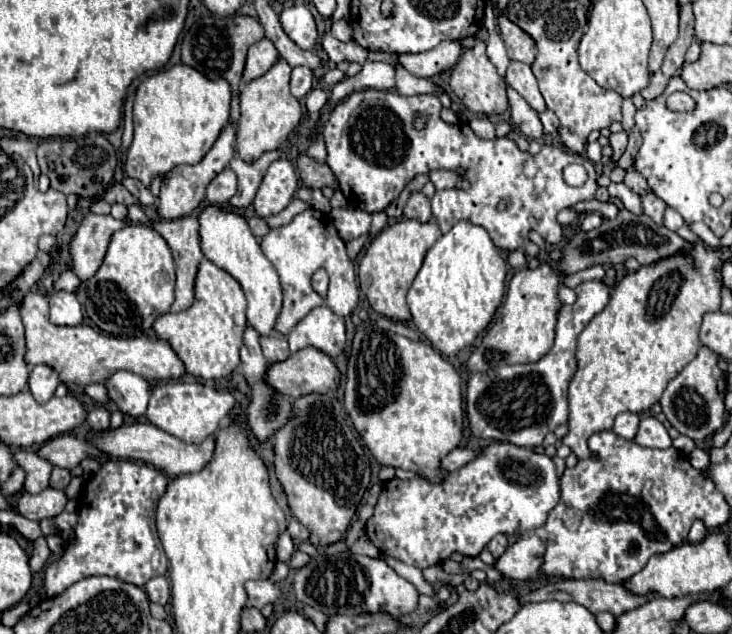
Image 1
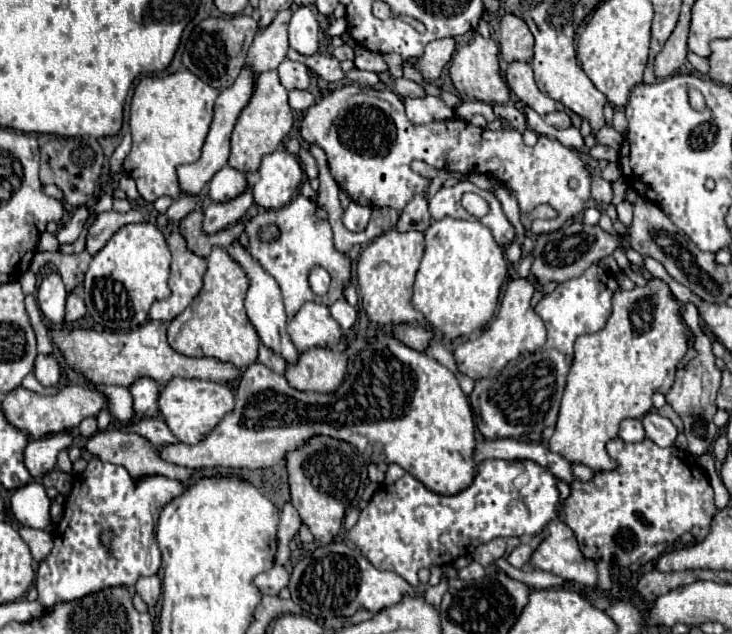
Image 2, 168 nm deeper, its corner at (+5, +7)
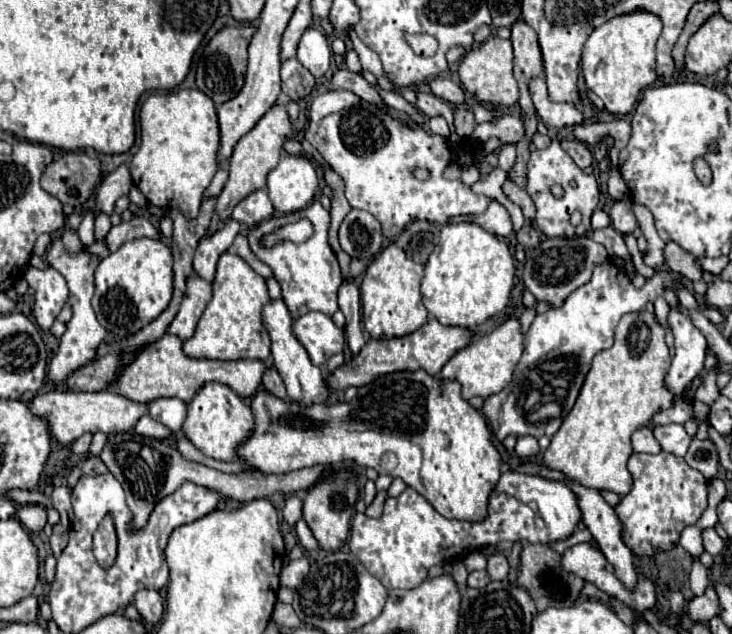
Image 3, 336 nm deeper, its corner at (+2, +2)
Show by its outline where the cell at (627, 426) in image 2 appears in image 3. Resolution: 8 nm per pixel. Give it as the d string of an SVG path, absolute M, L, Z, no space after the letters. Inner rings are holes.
M639 428L639 430L635 430L633 436L631 436L631 444L633 444L635 452L647 452L647 454L661 452L661 446L653 438L651 428Z

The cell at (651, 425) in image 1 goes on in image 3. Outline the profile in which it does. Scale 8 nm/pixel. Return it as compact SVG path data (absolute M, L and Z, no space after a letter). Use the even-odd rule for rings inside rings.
M665 424L665 426L655 426L653 434L657 438L657 442L661 444L661 448L669 454L675 456L685 456L691 436L683 430L681 424Z

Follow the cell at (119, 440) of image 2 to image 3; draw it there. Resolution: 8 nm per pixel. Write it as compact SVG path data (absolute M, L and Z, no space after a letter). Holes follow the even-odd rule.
M123 432L123 434L115 434L109 436L107 444L103 446L101 452L101 460L105 462L105 466L109 468L109 472L113 476L117 476L117 480L121 482L125 496L127 496L127 504L131 508L133 514L133 522L131 526L135 530L143 528L147 524L149 512L155 508L157 500L173 494L181 484L185 482L193 482L197 486L203 486L207 490L219 492L221 496L235 500L235 502L251 502L255 498L267 498L273 492L305 492L309 486L313 486L321 474L327 470L327 466L313 466L313 468L301 468L295 472L287 472L287 474L261 474L261 472L243 472L243 474L225 474L213 468L207 468L203 464L195 464L185 460L173 446L171 440L157 440L157 438L147 438L147 436L139 436L135 432Z

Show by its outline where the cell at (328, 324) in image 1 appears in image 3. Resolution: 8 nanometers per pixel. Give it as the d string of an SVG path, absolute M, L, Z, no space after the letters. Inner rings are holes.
M307 312L301 318L297 318L293 322L293 334L305 346L311 362L315 366L321 366L321 368L329 362L331 356L339 354L343 350L343 346L345 346L345 330L337 328L335 322L327 314L323 314L323 312Z

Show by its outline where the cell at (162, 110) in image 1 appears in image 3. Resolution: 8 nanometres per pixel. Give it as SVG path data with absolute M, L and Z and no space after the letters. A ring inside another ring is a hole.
M197 88L175 90L169 94L151 94L141 106L139 126L141 126L141 144L129 164L133 184L141 188L141 192L145 194L151 206L179 208L187 218L197 216L203 190L209 186L211 178L219 170L215 162L215 154L219 148L219 124L217 124L213 100Z

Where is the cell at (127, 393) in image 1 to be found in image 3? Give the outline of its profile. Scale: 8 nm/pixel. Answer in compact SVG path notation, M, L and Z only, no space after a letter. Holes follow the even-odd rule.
M155 398L147 404L147 412L153 420L177 434L185 420L185 402L177 398Z

